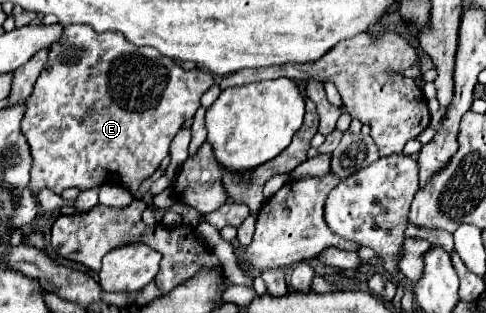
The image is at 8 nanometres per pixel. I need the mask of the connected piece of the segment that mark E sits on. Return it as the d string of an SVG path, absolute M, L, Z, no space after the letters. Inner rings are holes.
M71 24L71 26L63 26L63 34L61 38L51 44L49 48L49 60L41 72L41 76L37 78L35 86L33 86L33 94L29 96L27 104L25 104L25 114L23 114L23 120L21 120L21 134L27 138L27 144L29 144L29 150L31 150L31 158L33 158L33 166L31 166L31 180L29 180L29 190L33 194L39 194L43 188L49 188L53 190L55 194L61 194L65 188L79 188L79 190L87 190L87 188L93 188L95 184L101 186L103 182L111 182L111 184L119 184L129 188L131 190L131 196L135 200L143 200L147 202L151 198L151 194L137 194L139 190L139 184L143 180L147 180L161 164L161 160L169 154L169 144L171 140L175 138L175 134L181 130L183 122L189 120L197 108L199 108L199 98L203 96L203 92L209 90L209 86L213 84L213 76L209 72L203 72L203 70L185 70L181 68L177 62L173 62L171 58L165 58L165 56L159 56L159 52L155 52L153 48L137 48L133 46L131 42L123 40L123 34L119 32L95 32L91 26L77 26L77 24Z

